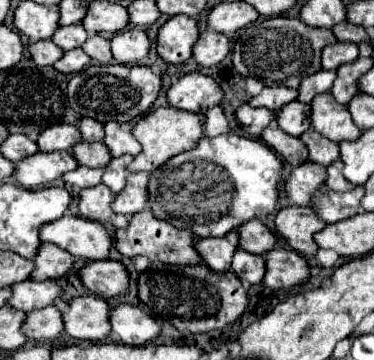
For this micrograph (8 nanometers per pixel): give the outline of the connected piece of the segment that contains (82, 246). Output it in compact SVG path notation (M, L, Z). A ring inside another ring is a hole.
M64 214L54 222L42 224L38 236L42 242L52 242L82 260L108 258L112 242L110 234L100 222L86 220L74 214Z

